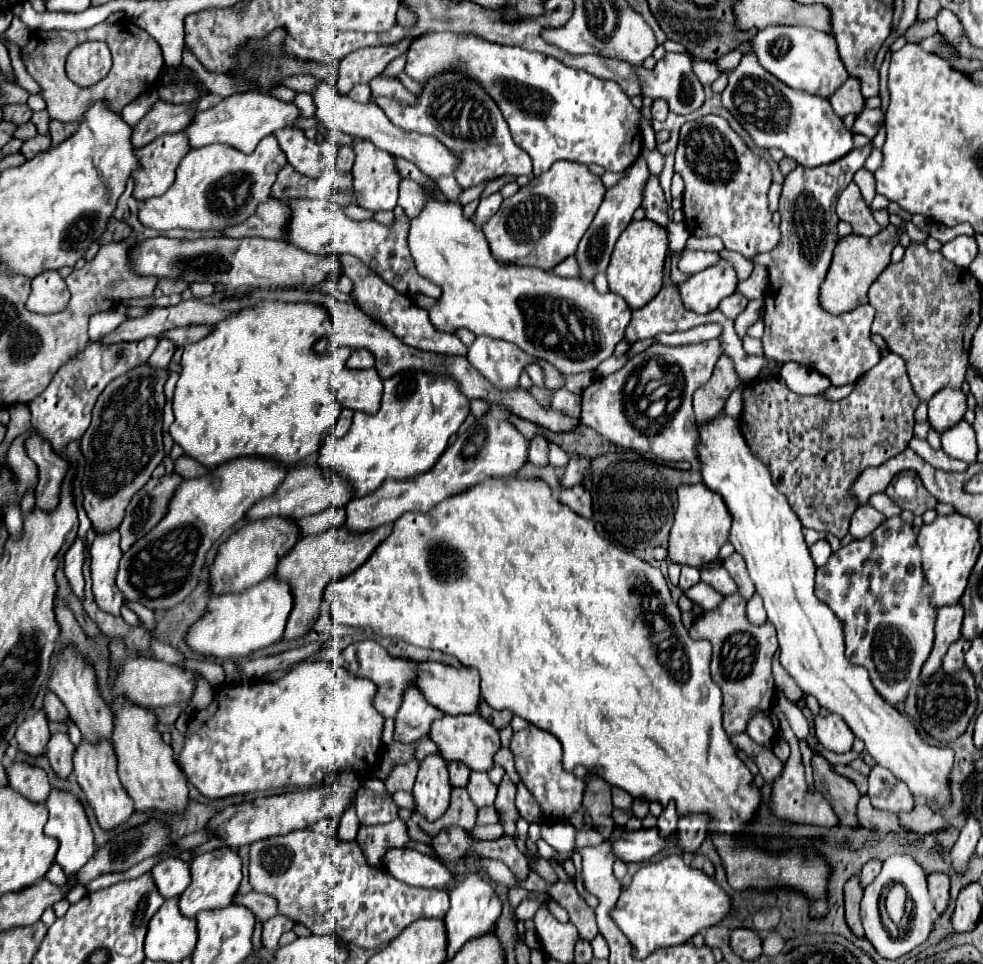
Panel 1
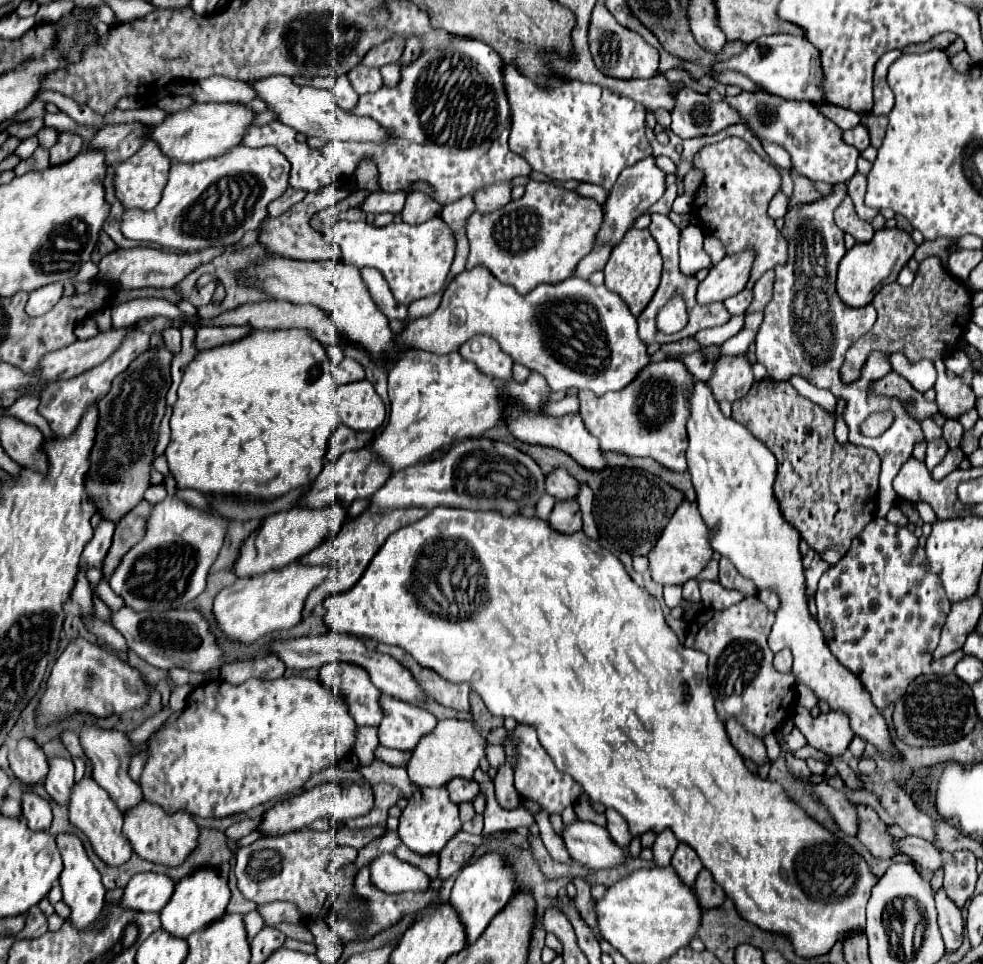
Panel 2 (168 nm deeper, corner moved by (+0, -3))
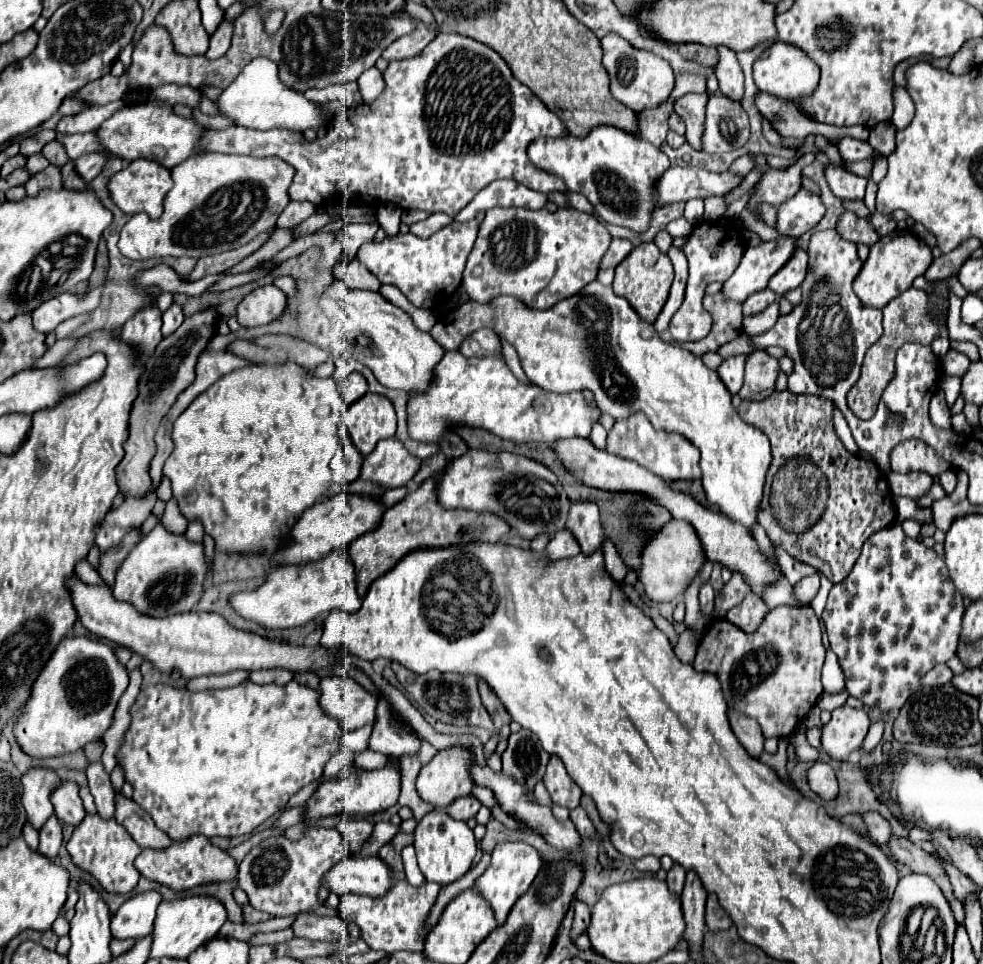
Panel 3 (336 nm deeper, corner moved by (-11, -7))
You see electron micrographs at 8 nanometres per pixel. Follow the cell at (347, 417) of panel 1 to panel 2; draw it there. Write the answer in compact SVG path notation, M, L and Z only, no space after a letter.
M340 425L330 441L328 441L328 453L326 453L326 459L328 461L336 461L342 453L346 451L358 451L366 445L366 441L362 439L362 433L352 433L350 429L346 429L344 425Z

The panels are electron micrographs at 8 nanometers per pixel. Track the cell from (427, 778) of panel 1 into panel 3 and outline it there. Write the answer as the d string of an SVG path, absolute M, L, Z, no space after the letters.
M433 809L427 815L423 815L423 819L419 819L419 823L415 827L413 845L417 851L419 869L423 871L425 879L435 881L439 885L449 885L469 871L471 861L475 857L477 841L475 841L473 829L467 823L451 819L451 815L447 815L447 811L443 811L443 809Z

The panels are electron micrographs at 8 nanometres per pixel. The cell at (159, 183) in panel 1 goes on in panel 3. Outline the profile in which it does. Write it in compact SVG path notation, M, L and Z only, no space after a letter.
M135 159L131 161L123 171L115 173L109 181L109 191L113 201L117 203L117 207L127 213L127 215L135 215L135 213L147 213L151 219L157 219L163 213L163 199L169 193L169 189L173 187L173 179L171 179L171 171L151 159Z

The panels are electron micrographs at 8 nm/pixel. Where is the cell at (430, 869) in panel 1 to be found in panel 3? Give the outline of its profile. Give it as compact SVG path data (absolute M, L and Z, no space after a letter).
M345 857L333 865L321 881L337 895L359 893L381 897L391 889L391 883L395 883L395 871L379 857Z

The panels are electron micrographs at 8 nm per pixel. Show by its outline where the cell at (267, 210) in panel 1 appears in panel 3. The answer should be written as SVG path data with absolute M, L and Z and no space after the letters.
M351 259L349 263L343 263L339 261L335 267L333 267L333 277L335 279L341 279L345 281L347 279L347 287L351 289L371 289L371 291L377 291L381 287L379 279L375 279L375 275L371 275L361 263L359 259Z

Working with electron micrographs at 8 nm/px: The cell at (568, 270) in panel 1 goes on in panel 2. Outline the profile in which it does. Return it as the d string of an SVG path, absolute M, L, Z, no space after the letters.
M600 245L600 247L594 247L576 267L576 275L582 277L582 279L588 279L594 271L600 271L604 269L608 257L610 257L610 251L612 251L612 245Z

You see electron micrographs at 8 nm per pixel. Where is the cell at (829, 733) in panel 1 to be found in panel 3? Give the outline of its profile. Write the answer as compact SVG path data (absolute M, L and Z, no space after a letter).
M849 705L837 707L831 721L823 727L821 747L837 761L847 761L851 751L859 749L869 731L869 717L863 709L853 709Z

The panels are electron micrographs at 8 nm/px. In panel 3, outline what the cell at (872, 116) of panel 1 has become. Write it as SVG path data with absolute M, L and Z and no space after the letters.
M853 137L841 139L839 151L841 151L841 157L845 161L863 161L875 153L873 147L869 145L869 141L861 141L861 139L853 139Z

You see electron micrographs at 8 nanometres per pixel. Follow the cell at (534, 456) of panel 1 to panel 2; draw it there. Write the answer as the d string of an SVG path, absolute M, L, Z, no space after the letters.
M554 469L546 477L546 491L556 499L556 501L570 501L576 499L580 493L580 483L572 479L564 469Z

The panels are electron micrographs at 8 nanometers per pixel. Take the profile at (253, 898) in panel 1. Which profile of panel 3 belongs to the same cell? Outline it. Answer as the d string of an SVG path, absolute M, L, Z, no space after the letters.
M299 913L291 929L295 937L307 937L311 941L331 941L339 935L347 937L345 923L339 917L321 917L315 913Z

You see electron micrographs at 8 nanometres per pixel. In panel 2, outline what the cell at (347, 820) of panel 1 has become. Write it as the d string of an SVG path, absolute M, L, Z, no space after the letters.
M336 847L334 857L328 861L328 871L338 871L346 865L350 865L356 859L358 851L354 851L352 847Z

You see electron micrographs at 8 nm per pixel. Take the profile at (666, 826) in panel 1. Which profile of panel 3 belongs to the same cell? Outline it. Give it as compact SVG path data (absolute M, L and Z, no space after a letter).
M673 863L673 867L667 871L667 885L671 891L681 893L683 883L685 883L685 869L681 869L679 863Z

